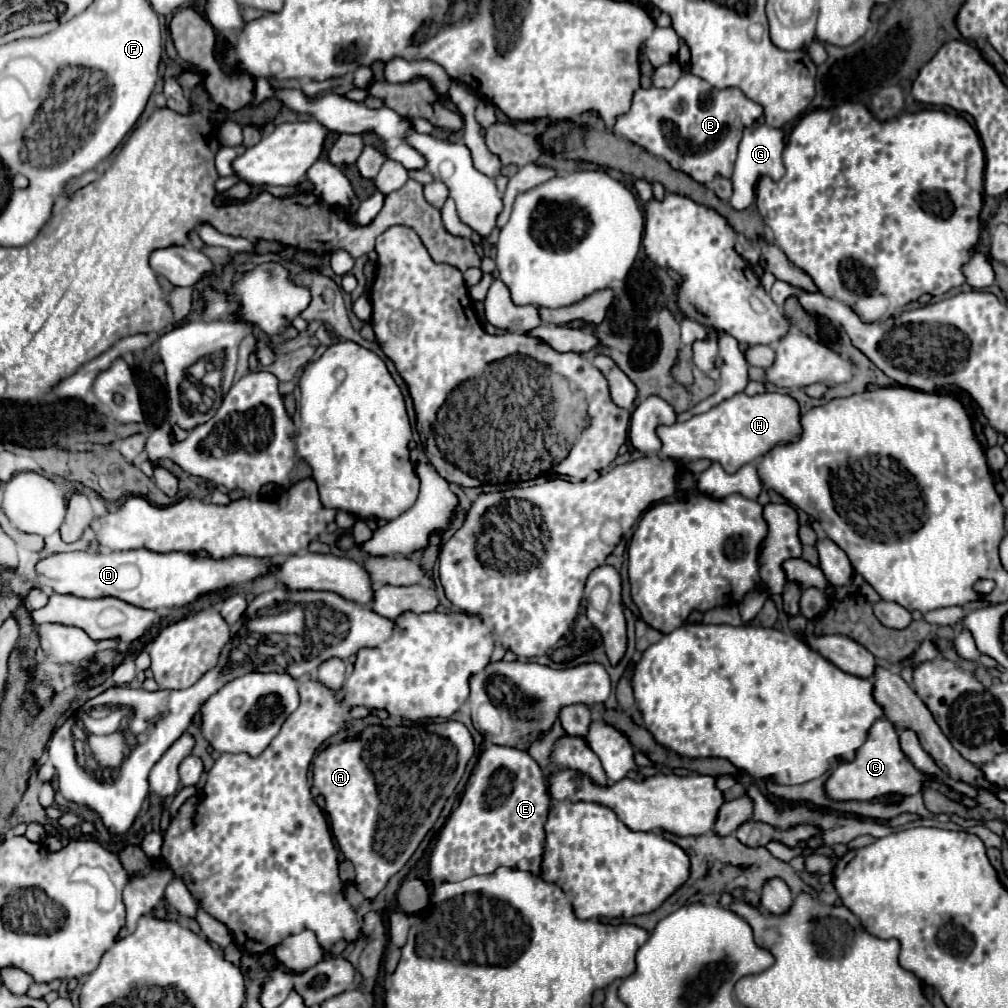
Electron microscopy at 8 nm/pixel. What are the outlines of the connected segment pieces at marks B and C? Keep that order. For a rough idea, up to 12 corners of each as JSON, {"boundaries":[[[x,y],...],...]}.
{"boundaries":[[[695,74],[637,88],[611,130],[707,184],[763,108]],[[879,718],[855,760],[839,762],[833,800],[877,800],[923,790],[895,726]]]}

